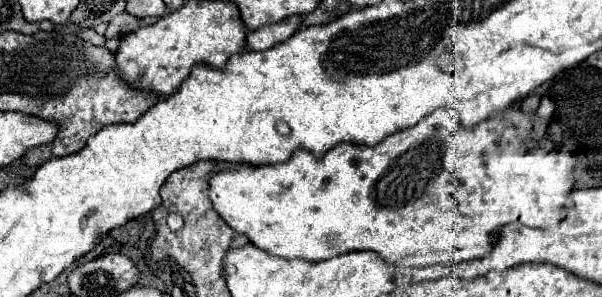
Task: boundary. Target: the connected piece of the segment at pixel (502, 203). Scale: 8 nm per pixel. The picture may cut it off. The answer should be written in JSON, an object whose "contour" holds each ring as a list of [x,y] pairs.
{"contour":[[[440,108],[428,116],[424,116],[418,124],[404,128],[400,132],[394,132],[386,136],[382,142],[376,146],[366,146],[366,144],[354,144],[354,142],[344,142],[336,144],[332,150],[328,150],[322,158],[312,156],[312,152],[298,148],[290,160],[278,162],[278,164],[264,164],[264,166],[252,166],[252,164],[238,164],[236,168],[224,168],[216,174],[210,176],[210,186],[208,186],[208,196],[212,200],[214,210],[228,222],[230,228],[236,232],[248,236],[252,244],[262,248],[268,254],[282,256],[282,258],[304,258],[310,262],[320,262],[326,258],[332,258],[336,254],[346,254],[346,252],[356,252],[356,250],[372,250],[384,256],[388,264],[396,266],[432,266],[432,264],[448,264],[448,262],[460,262],[460,260],[474,260],[474,258],[484,258],[494,246],[496,234],[502,226],[510,222],[520,222],[532,228],[552,228],[560,224],[566,216],[566,208],[570,204],[570,192],[574,188],[576,176],[576,150],[578,150],[578,140],[572,134],[572,130],[566,124],[554,124],[554,122],[542,122],[536,112],[522,112],[518,108],[508,108],[500,112],[494,118],[488,118],[472,128],[462,128],[458,124],[456,114],[448,108]]]}

